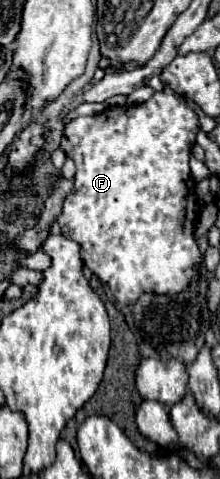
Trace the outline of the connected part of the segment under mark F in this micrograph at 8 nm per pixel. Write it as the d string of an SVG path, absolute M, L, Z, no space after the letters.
M165 87L165 91L155 93L149 101L141 103L141 105L131 105L131 107L109 107L99 115L91 115L91 117L77 117L73 121L69 121L63 129L63 139L61 139L61 151L71 157L75 161L77 167L77 175L75 175L75 191L65 199L63 203L63 213L59 217L59 227L61 233L73 241L79 243L81 247L81 257L83 263L109 287L111 295L115 297L117 303L121 305L133 305L139 295L145 293L161 293L161 295L173 295L179 293L183 289L189 287L191 279L195 277L195 265L199 265L203 261L199 247L195 243L193 237L193 223L195 223L195 181L191 181L191 171L189 171L189 145L191 141L195 141L195 133L197 133L197 125L199 119L197 115L185 105L185 99L179 97L171 87Z

